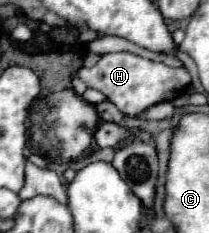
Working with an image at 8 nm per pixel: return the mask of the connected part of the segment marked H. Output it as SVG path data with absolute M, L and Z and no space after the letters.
M129 52L103 54L97 66L81 68L77 72L77 78L81 78L89 88L101 90L129 118L141 116L143 112L147 112L151 106L159 102L173 100L175 96L183 94L191 82L191 78L179 78L179 68L175 74L175 68L169 68L159 62L143 60L141 56L135 56Z

